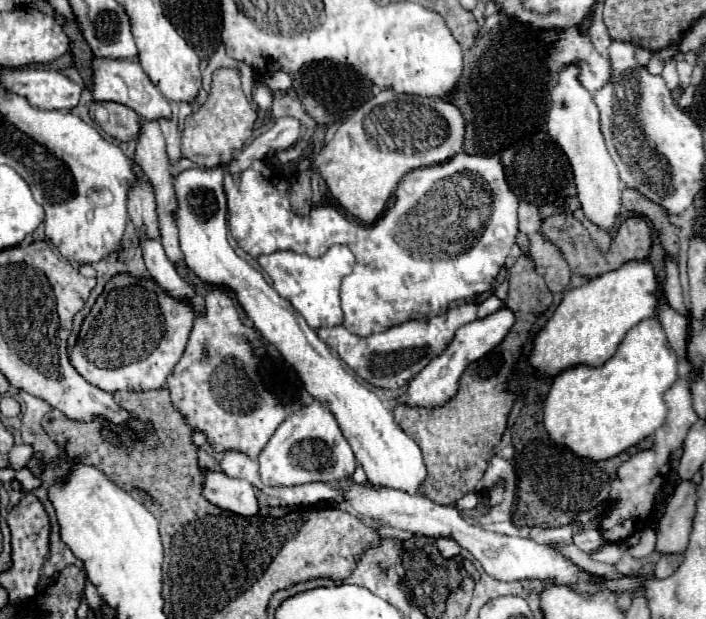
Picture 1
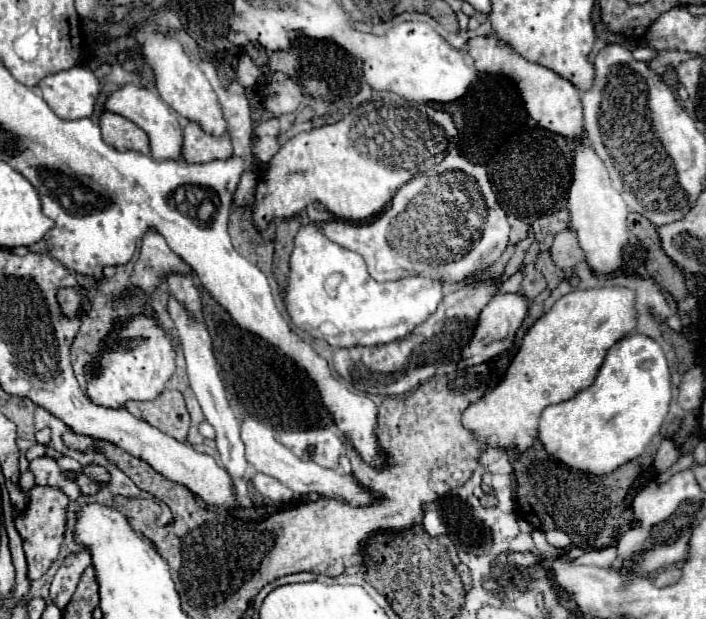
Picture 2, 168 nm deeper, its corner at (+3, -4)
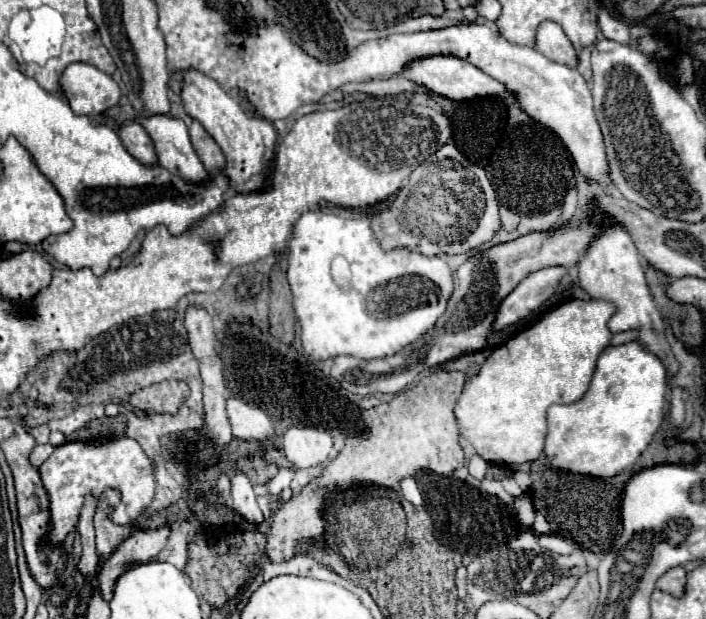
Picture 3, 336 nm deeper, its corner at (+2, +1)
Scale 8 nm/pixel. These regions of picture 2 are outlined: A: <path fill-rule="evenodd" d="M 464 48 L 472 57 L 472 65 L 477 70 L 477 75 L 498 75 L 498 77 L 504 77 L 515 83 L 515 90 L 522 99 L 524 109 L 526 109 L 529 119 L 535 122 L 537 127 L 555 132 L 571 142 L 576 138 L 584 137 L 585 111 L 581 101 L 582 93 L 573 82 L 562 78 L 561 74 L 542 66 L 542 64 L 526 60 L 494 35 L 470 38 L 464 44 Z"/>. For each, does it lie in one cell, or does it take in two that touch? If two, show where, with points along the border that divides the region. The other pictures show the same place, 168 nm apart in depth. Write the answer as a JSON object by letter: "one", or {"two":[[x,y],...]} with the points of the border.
{"A":"one"}

